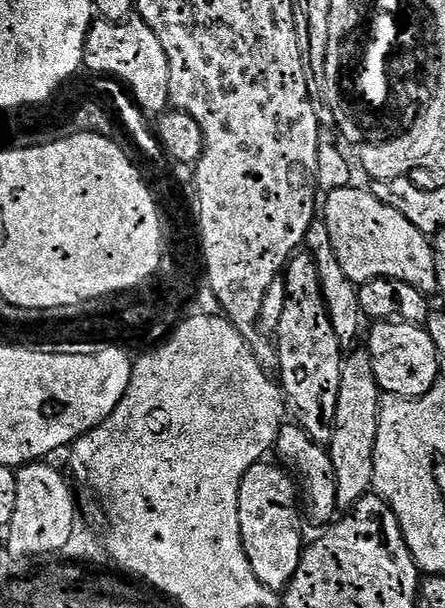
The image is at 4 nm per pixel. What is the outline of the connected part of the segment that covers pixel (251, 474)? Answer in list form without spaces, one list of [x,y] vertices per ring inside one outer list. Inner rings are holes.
[[[267,461],[252,464],[241,480],[239,519],[243,547],[252,572],[268,588],[282,592],[293,580],[305,549],[303,518],[299,515],[299,502],[295,499],[298,494],[300,497],[301,490],[296,479],[282,465],[274,466]]]

